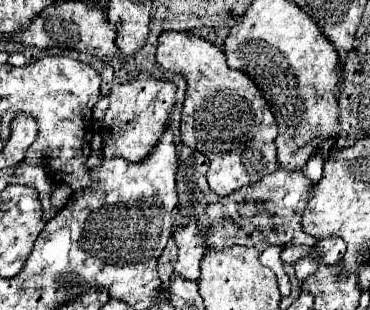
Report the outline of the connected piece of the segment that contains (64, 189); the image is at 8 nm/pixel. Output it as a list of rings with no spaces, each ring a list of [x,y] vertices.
[[[61,183],[61,191],[53,191],[53,193],[51,193],[51,201],[53,201],[51,205],[53,205],[53,207],[57,205],[57,207],[61,209],[61,207],[69,201],[71,195],[73,195],[73,189],[69,189],[69,185]]]

